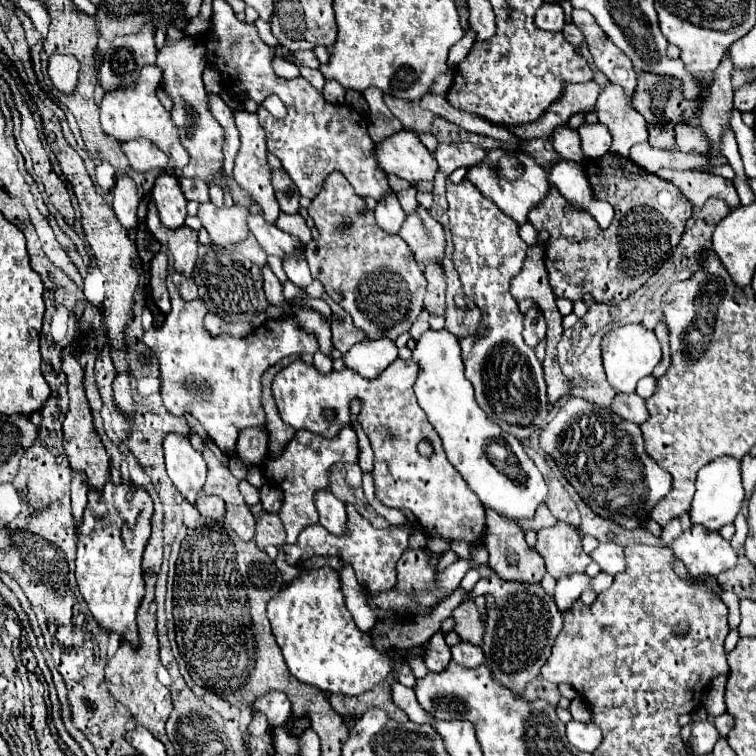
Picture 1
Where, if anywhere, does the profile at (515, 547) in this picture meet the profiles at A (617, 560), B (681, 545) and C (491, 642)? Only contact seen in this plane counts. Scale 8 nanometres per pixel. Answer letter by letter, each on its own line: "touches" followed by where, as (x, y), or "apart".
A: apart
B: apart
C: touches (514, 580)

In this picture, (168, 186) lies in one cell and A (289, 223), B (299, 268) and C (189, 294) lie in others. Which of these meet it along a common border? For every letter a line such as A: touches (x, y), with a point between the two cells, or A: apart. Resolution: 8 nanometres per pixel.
A: apart
B: apart
C: apart

